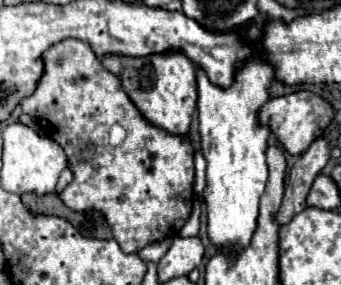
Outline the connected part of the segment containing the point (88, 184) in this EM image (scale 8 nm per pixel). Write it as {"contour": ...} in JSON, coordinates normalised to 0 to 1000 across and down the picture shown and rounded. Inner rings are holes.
{"contour":[[[220,133],[179,140],[138,182],[126,182],[120,218],[126,260],[114,274],[114,295],[97,330],[62,351],[62,379],[73,400],[97,407],[103,428],[132,456],[132,470],[155,484],[167,505],[179,505],[196,540],[214,632],[173,681],[191,723],[220,744],[249,744],[261,730],[302,744],[361,884],[408,884],[413,870],[449,849],[519,828],[537,786],[554,772],[566,730],[572,519],[554,470],[501,470],[425,421],[425,407],[408,393],[408,379],[384,358],[378,330],[367,323],[355,267],[337,267],[296,225],[261,147]],[[337,435],[349,435],[367,456],[367,491],[349,512],[320,498],[320,456]]]}

